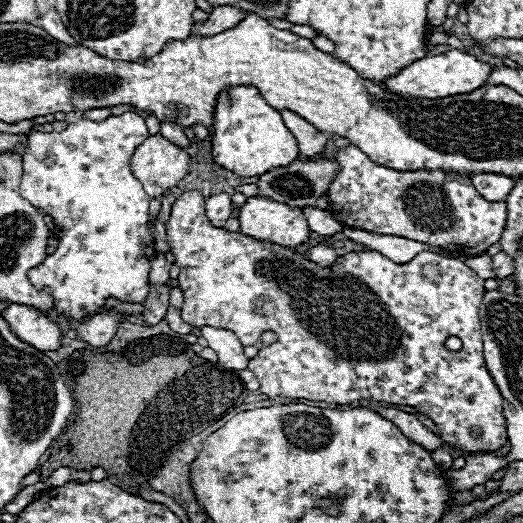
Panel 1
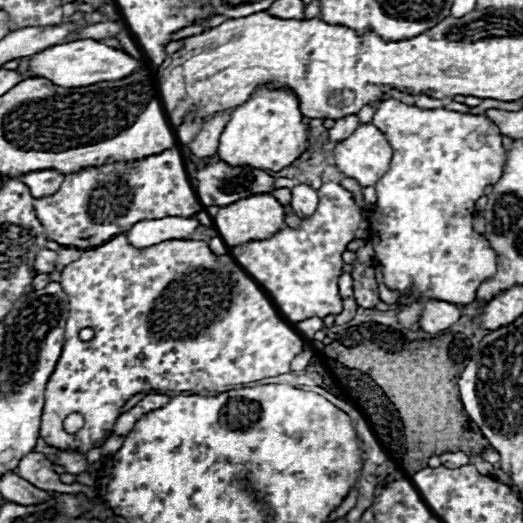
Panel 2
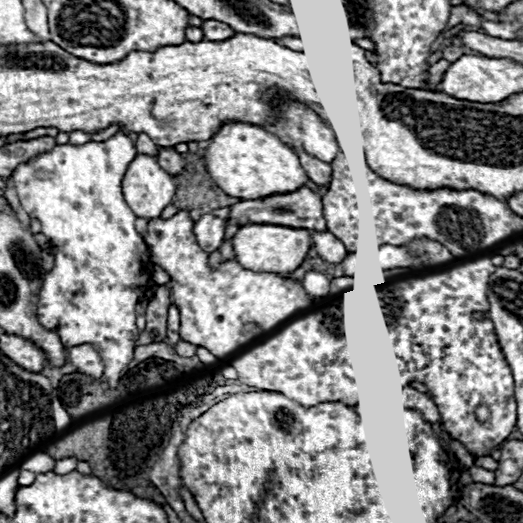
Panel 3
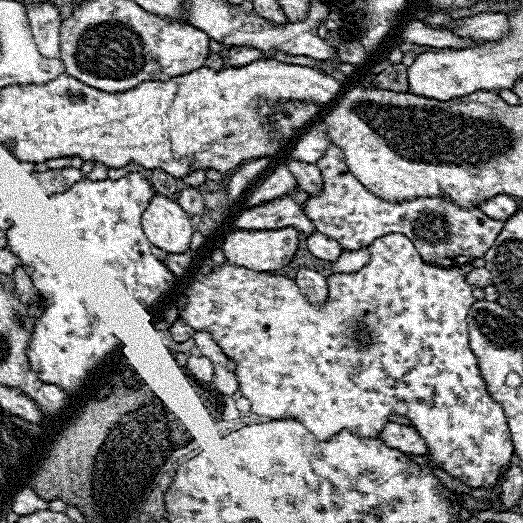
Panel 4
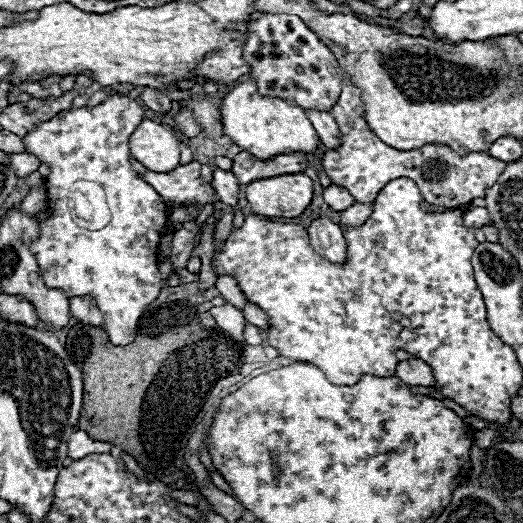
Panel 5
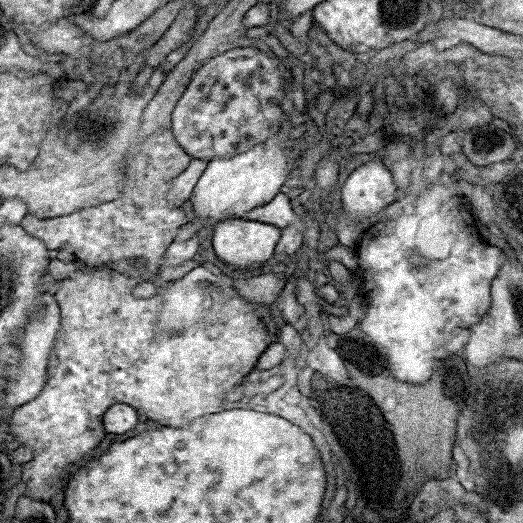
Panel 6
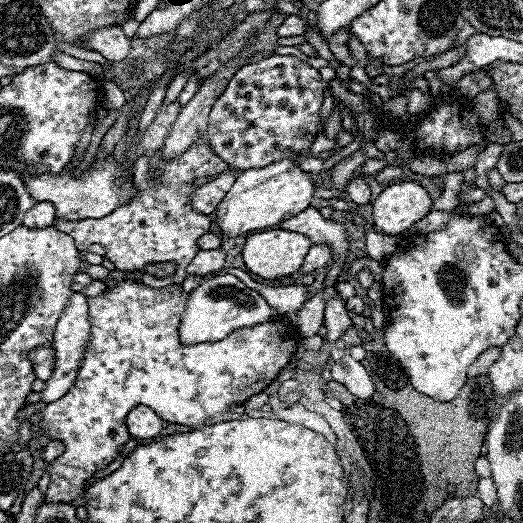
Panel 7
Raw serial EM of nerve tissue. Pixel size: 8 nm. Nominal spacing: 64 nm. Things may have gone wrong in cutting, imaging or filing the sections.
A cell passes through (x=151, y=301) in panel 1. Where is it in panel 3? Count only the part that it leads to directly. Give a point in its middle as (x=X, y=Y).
(x=155, y=320)

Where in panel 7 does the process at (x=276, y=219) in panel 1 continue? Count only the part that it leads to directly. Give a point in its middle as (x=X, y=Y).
(x=269, y=253)

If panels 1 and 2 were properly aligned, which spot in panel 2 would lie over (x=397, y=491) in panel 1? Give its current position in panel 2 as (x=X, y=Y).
(x=155, y=478)

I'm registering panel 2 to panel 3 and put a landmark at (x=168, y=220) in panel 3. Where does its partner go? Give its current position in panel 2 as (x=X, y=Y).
(x=343, y=191)

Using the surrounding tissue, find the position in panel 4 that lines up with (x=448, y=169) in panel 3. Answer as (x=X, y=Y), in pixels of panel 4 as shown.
(x=417, y=171)

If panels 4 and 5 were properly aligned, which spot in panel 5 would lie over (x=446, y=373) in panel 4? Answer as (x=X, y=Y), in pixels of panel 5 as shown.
(x=455, y=311)

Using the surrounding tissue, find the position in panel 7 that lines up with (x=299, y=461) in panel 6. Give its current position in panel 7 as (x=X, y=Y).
(x=321, y=471)

